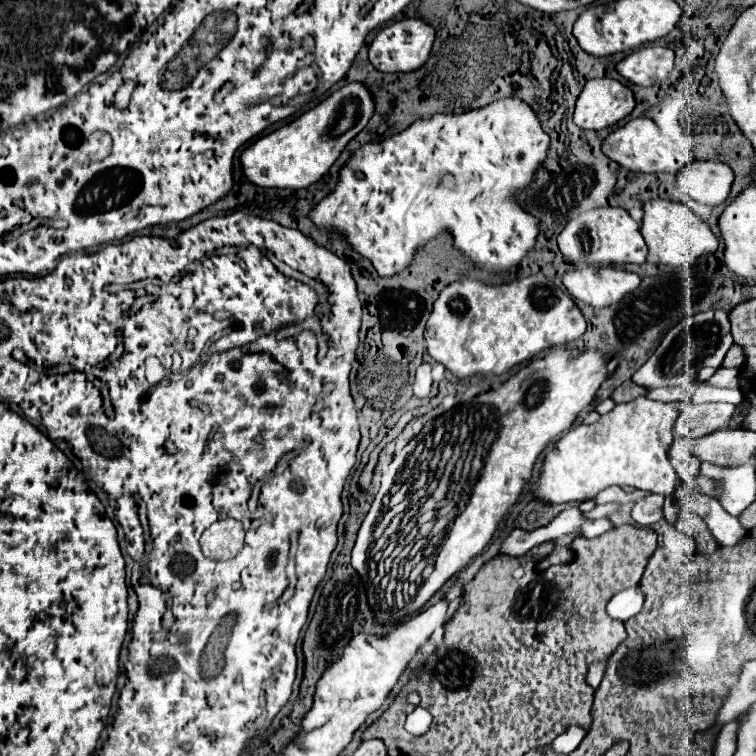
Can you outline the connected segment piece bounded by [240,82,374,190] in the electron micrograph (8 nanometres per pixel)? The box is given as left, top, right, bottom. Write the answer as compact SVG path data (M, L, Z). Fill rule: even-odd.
M350 82L332 92L316 108L250 144L240 156L244 174L250 182L264 188L308 188L328 172L344 146L368 124L372 114L374 96L368 86Z

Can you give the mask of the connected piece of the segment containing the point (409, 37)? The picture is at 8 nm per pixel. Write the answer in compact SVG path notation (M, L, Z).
M406 18L382 28L370 44L370 62L380 72L410 72L420 68L430 54L434 42L434 30L422 20Z

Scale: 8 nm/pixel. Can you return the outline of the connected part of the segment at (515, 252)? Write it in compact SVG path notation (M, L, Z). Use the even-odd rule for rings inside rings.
M506 96L502 100L494 100L492 104L488 106L482 106L482 108L474 108L474 110L466 110L466 112L460 112L460 114L434 114L434 116L428 116L428 118L418 118L414 120L406 130L402 130L400 134L392 134L388 138L384 138L382 142L370 142L370 144L364 144L360 146L358 150L354 150L346 164L340 168L340 174L338 174L338 184L336 188L326 194L308 214L308 218L312 220L314 226L322 228L322 230L332 230L334 234L338 234L340 238L344 238L350 248L354 252L358 252L360 256L368 258L376 272L380 276L394 276L398 272L402 272L404 268L408 268L412 264L412 260L416 258L418 250L422 250L430 240L434 240L436 236L448 232L452 236L452 242L454 242L454 248L460 250L468 260L474 262L476 268L482 268L482 270L488 270L492 274L498 274L498 272L508 272L510 268L518 266L520 260L534 248L536 244L536 236L540 232L540 224L538 224L538 218L534 218L530 212L522 210L520 204L518 204L518 196L532 184L534 176L536 176L536 170L546 162L546 154L548 154L548 148L550 148L550 136L544 132L536 112L524 102L524 100L518 100L516 96Z

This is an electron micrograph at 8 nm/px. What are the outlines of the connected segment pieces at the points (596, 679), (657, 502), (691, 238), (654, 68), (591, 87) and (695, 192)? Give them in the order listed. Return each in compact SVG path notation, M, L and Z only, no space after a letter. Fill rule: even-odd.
M598 662L598 664L592 664L592 666L590 666L588 682L594 684L594 688L600 684L600 680L602 680L602 676L604 676L604 668L606 668L606 662Z
M650 494L650 496L636 502L636 506L632 510L632 518L636 520L638 526L650 526L650 524L664 518L662 508L664 508L664 496L662 494Z
M648 200L644 204L644 218L640 232L648 244L650 254L660 262L668 266L690 266L696 264L696 260L704 252L714 252L718 248L718 240L708 228L704 220L700 220L686 204L682 202L670 202L670 200Z
M644 46L618 62L620 76L636 86L656 86L668 80L676 66L676 54L662 46Z
M588 80L576 100L574 122L584 130L602 130L624 120L634 106L632 90L618 80Z
M692 160L692 164L682 168L682 172L678 174L676 186L692 200L714 208L728 198L732 180L734 174L728 164Z

